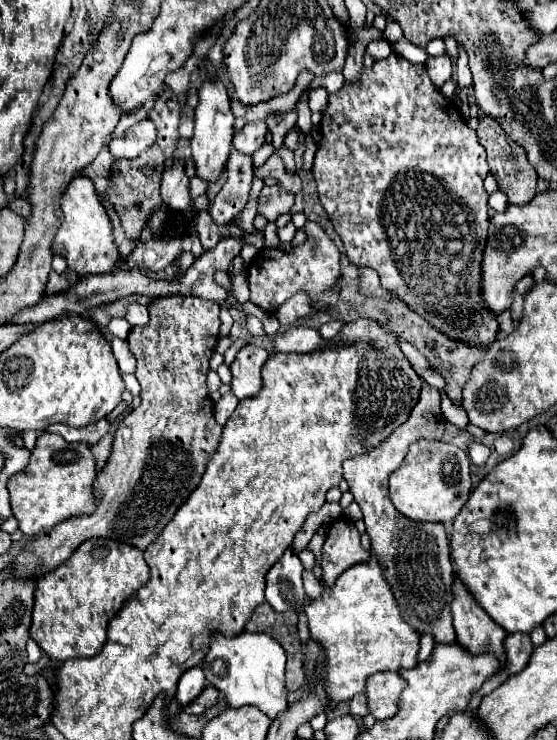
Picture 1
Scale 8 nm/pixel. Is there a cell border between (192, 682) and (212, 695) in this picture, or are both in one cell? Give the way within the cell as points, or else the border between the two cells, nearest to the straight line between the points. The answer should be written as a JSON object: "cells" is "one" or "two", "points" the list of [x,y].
{"cells":"two","points":[[182,706],[188,706],[189,703],[194,702],[194,700],[203,692],[203,689],[205,689],[207,683]]}

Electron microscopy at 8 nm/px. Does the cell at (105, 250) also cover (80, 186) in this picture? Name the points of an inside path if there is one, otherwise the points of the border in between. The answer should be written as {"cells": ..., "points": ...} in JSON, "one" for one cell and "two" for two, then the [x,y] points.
{"cells":"one","points":[[80,202]]}

